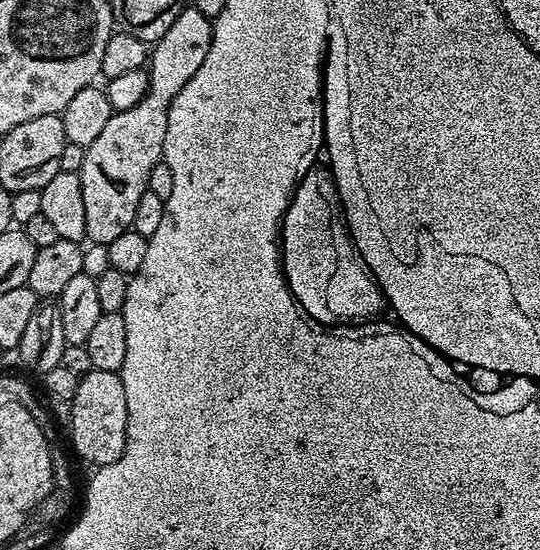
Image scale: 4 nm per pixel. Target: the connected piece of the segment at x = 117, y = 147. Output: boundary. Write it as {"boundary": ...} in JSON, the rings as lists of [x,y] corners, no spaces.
{"boundary":[[[143,98],[142,101],[135,107],[131,107],[130,110],[119,110],[114,112],[112,116],[107,119],[107,125],[103,128],[103,131],[96,136],[95,141],[85,147],[85,158],[83,159],[81,174],[81,182],[83,183],[83,211],[87,215],[87,231],[85,232],[86,238],[95,244],[101,245],[101,247],[107,247],[119,238],[119,235],[123,235],[124,232],[132,230],[135,223],[133,220],[137,217],[137,212],[141,209],[141,200],[145,197],[145,188],[149,185],[149,180],[153,177],[153,172],[162,164],[161,152],[163,151],[163,139],[167,139],[167,115],[161,115],[163,113],[163,107],[161,109],[153,109],[153,115],[151,115],[151,99]]]}

